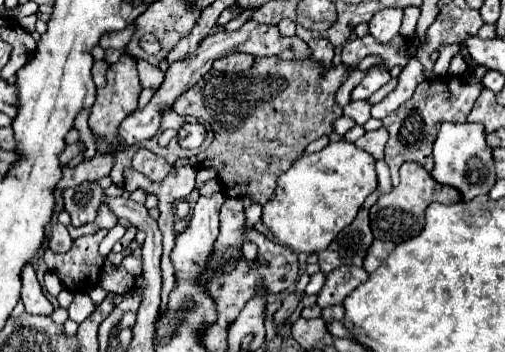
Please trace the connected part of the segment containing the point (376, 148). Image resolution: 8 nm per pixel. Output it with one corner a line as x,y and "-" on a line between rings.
381,126
379,130
365,132
365,134
355,142
355,146
367,150
375,160
381,160
381,158
383,158
383,150
385,150
387,140
389,140
389,132

